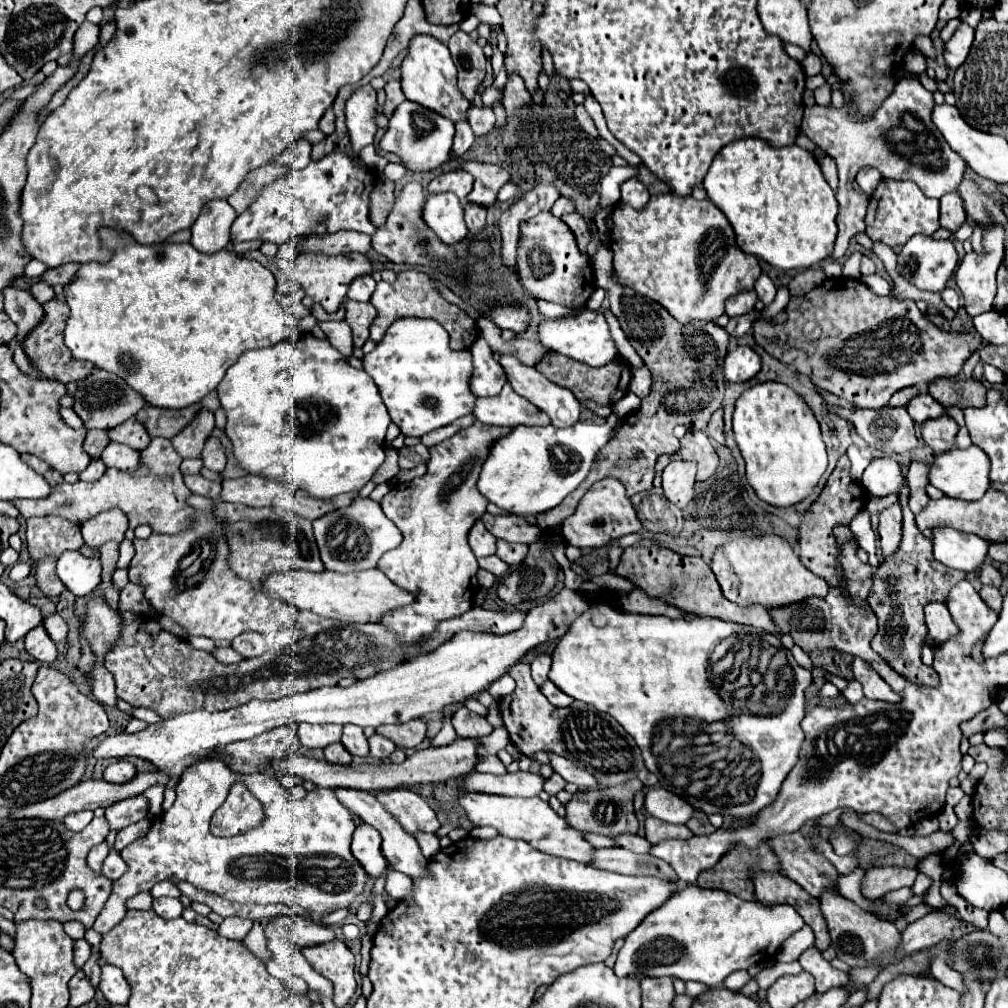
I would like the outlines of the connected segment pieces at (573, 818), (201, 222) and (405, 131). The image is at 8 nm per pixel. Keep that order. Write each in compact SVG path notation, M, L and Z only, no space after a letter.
M631 779L629 783L617 785L613 789L589 789L589 791L577 791L573 793L573 799L565 805L567 815L565 821L581 831L593 831L599 835L605 835L609 839L617 839L623 833L637 833L639 821L633 811L633 795L635 791L643 789L643 783L637 779Z
M211 199L203 205L201 215L193 223L191 245L203 253L213 253L229 245L229 227L237 213L227 199Z
M403 101L387 125L387 133L381 139L381 149L397 153L409 171L431 171L451 157L449 153L453 145L453 135L455 129L451 119L427 107L421 107L415 101Z

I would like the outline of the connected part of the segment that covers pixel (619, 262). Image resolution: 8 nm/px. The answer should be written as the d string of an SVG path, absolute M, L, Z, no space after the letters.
M665 193L665 195L653 195L647 203L647 207L643 209L633 209L629 207L627 203L617 203L613 207L613 229L611 229L611 237L609 237L609 245L611 245L611 251L613 251L613 269L617 271L617 277L619 277L619 283L625 285L625 287L631 287L633 291L661 303L679 323L689 323L693 319L699 319L699 321L715 321L721 313L723 313L723 305L725 301L731 297L731 295L737 295L741 291L751 291L755 281L759 279L761 275L761 267L759 267L759 259L755 255L747 255L743 253L737 243L735 243L735 231L731 227L731 223L727 221L727 217L709 201L709 199L703 199L703 201L697 201L693 199L691 195L689 197L679 197L679 195L673 195L673 193Z

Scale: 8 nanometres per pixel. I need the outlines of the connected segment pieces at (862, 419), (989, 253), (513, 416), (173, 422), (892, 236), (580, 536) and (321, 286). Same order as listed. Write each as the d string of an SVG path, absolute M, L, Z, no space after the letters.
M883 407L881 411L847 411L843 415L857 429L857 435L883 453L907 453L917 447L915 423L905 407Z
M989 227L983 235L983 253L967 253L963 257L963 261L959 263L959 269L955 273L955 281L961 289L961 295L965 301L963 305L971 317L993 309L993 299L995 299L995 291L997 291L995 273L997 273L1001 261L1003 261L1003 229Z
M505 383L499 395L477 399L473 415L485 425L549 425L549 417L525 397L517 395L509 383Z
M145 405L135 419L147 429L147 433L151 437L167 437L171 439L173 435L177 435L177 431L181 431L191 419L193 415L201 409L201 405L189 405L185 409L161 409L161 407L153 407L153 405Z
M881 179L879 187L873 191L867 209L867 235L873 241L883 241L889 247L903 245L917 233L933 235L939 229L939 199L929 199L911 181Z
M607 477L607 479L601 479L589 487L589 491L579 501L575 513L563 521L561 535L569 545L595 549L595 547L605 547L607 543L623 537L623 535L639 533L641 529L643 527L637 519L637 513L633 511L631 501L625 495L625 487L621 485L621 481Z
M349 253L349 255L335 255L335 257L321 257L321 255L299 255L295 259L295 269L293 269L293 279L303 287L305 295L311 297L313 301L321 303L327 313L335 313L349 289L349 283L363 273L371 273L371 263L365 255L361 253Z

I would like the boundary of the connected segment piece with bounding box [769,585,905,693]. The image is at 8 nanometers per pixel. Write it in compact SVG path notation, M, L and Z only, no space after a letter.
M841 585L831 587L825 599L819 597L809 597L799 603L791 603L785 607L773 607L769 609L769 615L773 623L777 623L781 633L789 633L793 641L803 649L803 651L813 651L813 649L839 649L849 655L861 657L863 661L871 663L875 671L889 683L889 687L895 693L901 693L905 689L905 679L897 675L873 649L871 649L871 639L877 633L877 617L869 605L855 605L845 591L841 591Z

